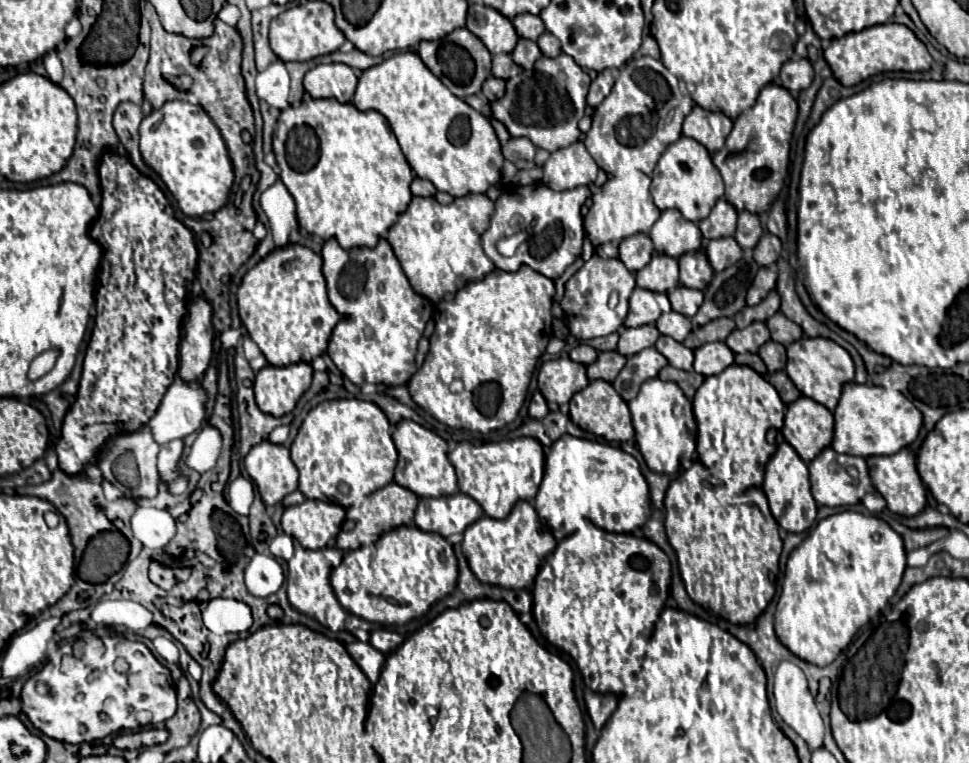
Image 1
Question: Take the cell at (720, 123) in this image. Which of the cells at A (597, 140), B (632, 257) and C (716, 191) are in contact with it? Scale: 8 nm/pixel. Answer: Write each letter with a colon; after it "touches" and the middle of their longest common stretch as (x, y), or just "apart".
A: touches (684, 118)
B: apart
C: touches (698, 141)

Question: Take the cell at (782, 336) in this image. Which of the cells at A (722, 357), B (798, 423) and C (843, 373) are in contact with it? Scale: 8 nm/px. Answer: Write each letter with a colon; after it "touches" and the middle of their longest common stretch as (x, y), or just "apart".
A: apart
B: apart
C: touches (795, 341)

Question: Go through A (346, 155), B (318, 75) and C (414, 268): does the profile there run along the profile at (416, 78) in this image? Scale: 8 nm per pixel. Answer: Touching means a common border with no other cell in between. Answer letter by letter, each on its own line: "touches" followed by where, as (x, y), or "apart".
A: touches (391, 130)
B: touches (355, 88)
C: touches (469, 193)

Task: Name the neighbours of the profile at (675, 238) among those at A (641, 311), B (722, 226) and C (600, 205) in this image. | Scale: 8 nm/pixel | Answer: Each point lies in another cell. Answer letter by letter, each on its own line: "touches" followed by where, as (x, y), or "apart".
A: apart
B: touches (700, 232)
C: touches (654, 223)

